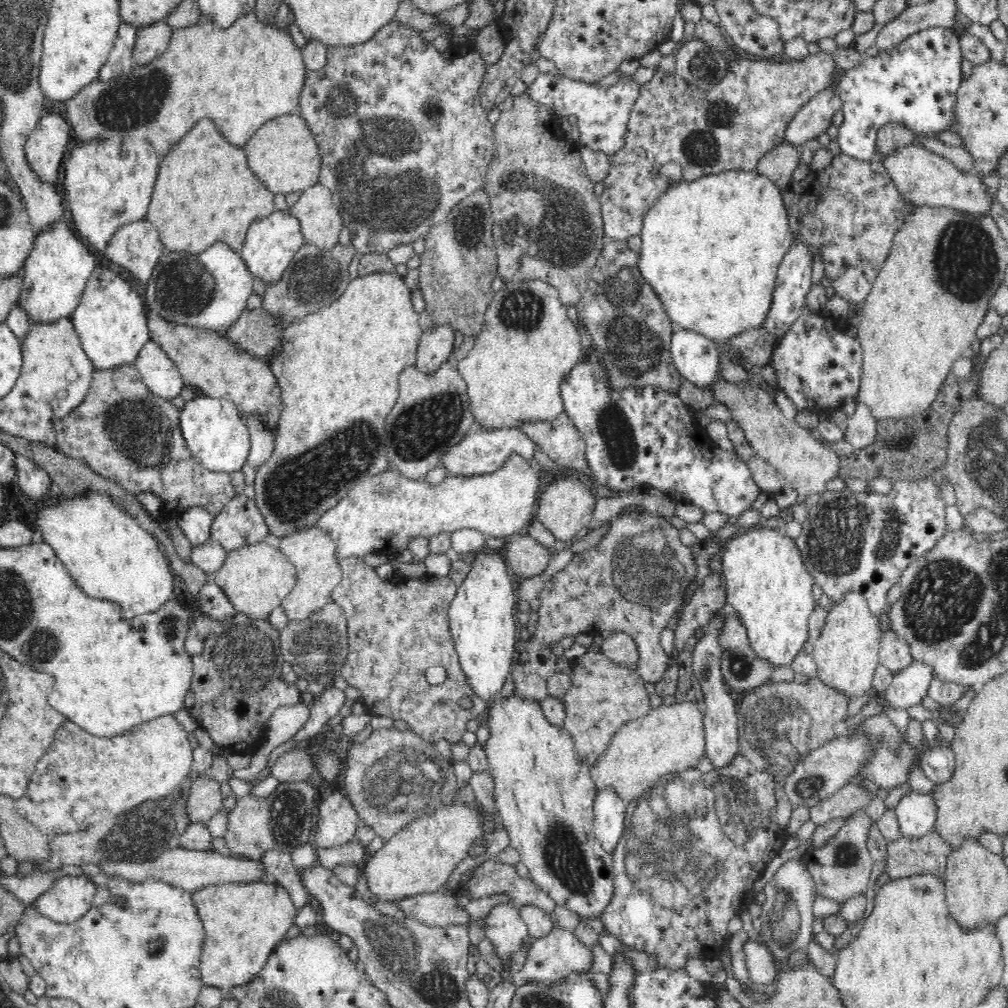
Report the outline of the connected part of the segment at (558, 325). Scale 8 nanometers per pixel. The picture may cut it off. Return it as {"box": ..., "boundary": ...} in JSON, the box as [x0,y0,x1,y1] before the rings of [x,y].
{"box":[454,278,582,429],"boundary":[[[540,278],[504,284],[492,295],[481,333],[475,338],[468,354],[454,361],[467,382],[475,420],[488,429],[510,427],[515,421],[553,420],[563,412],[558,382],[578,360],[582,344],[580,332],[568,318],[568,308],[564,308],[560,300],[557,288]]]}

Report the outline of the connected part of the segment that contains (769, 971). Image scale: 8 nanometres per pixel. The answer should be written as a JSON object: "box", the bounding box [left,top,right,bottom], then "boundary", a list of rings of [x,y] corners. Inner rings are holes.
{"box":[744,940,778,994],"boundary":[[[746,940],[744,944],[744,954],[746,955],[745,961],[749,973],[749,980],[753,984],[760,987],[761,994],[761,984],[770,984],[774,982],[775,979],[778,980],[778,975],[776,975],[776,969],[774,968],[774,960],[772,952],[760,941],[750,941]]]}

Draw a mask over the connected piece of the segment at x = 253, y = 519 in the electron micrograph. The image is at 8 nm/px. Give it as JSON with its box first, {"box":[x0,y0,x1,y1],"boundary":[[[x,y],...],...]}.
{"box":[210,495,272,553],"boundary":[[[235,495],[214,514],[210,539],[228,553],[244,545],[262,543],[272,535],[255,499]]]}

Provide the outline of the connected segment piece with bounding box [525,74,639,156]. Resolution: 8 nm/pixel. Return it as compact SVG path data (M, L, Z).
M539 74L533 84L527 86L525 92L528 94L528 99L536 101L552 113L559 116L570 114L577 116L580 142L610 156L624 142L626 120L630 116L630 108L638 94L638 88L639 85L631 81L618 82L609 88L600 88L595 83L572 81L562 76L556 79L548 74Z

